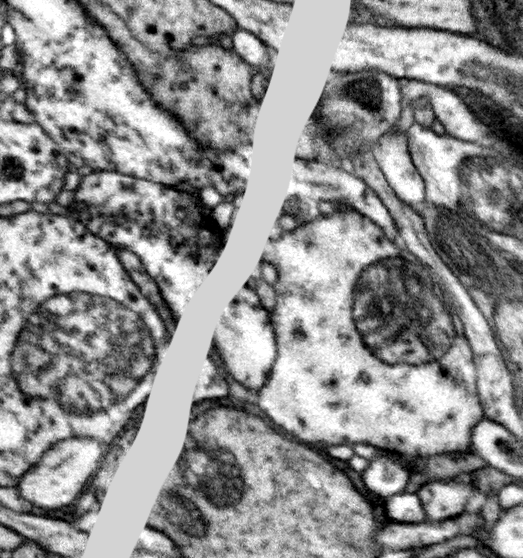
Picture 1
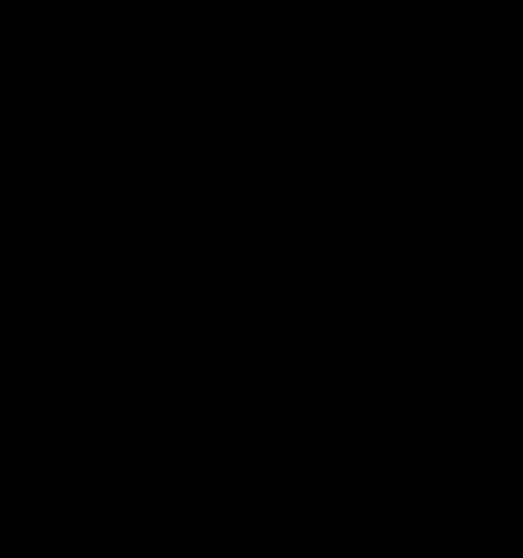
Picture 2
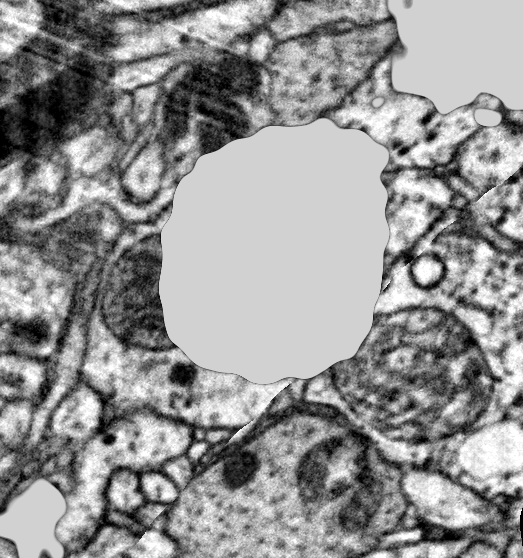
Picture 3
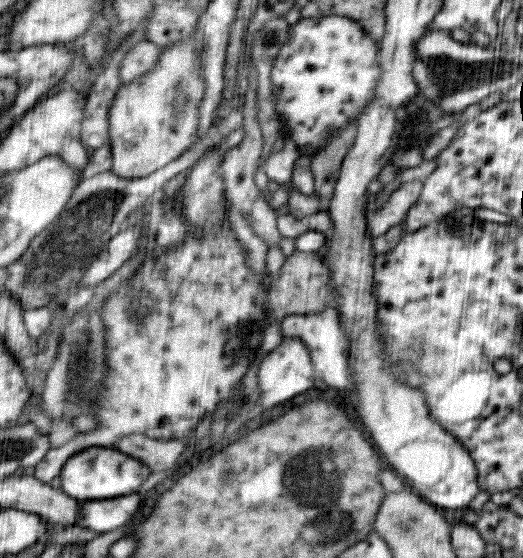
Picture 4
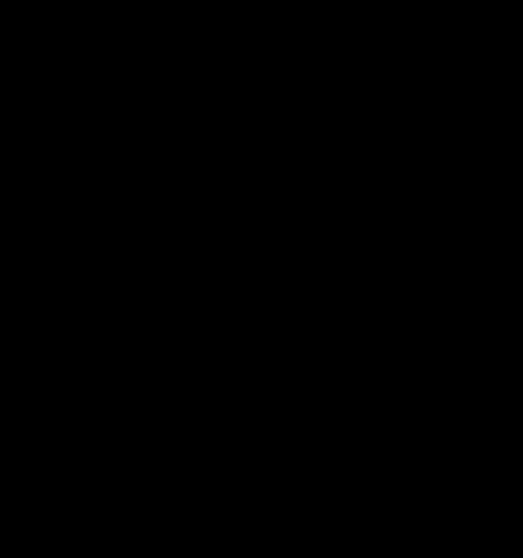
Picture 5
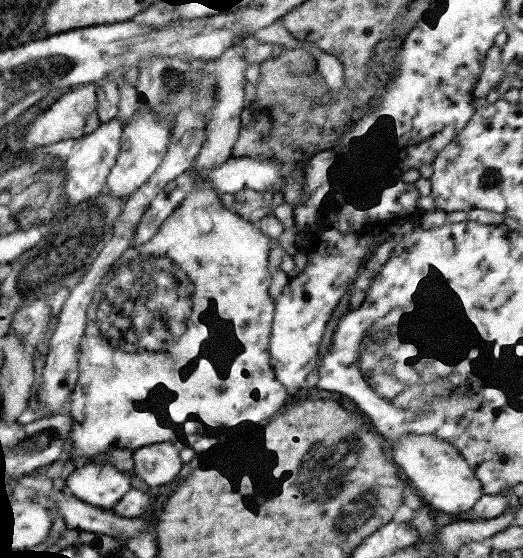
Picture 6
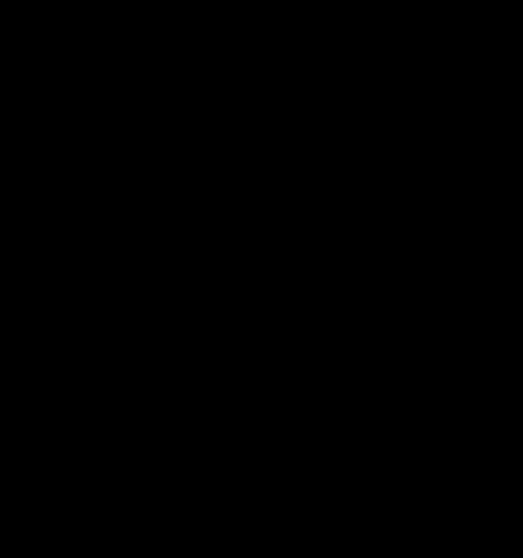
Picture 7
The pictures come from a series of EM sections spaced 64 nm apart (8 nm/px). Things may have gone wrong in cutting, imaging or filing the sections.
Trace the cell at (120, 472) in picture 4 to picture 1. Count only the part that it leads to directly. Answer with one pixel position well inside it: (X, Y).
(442, 499)

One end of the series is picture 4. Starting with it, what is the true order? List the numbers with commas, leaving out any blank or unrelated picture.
4, 6, 1, 3

